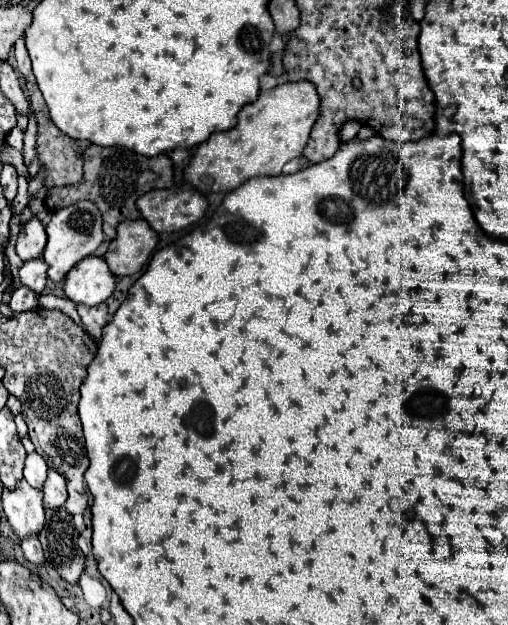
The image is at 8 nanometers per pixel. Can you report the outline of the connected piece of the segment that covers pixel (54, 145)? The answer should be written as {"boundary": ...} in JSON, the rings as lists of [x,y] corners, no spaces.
{"boundary":[[[23,58],[17,60],[17,68],[19,72],[25,76],[25,88],[29,94],[29,102],[33,106],[33,114],[37,118],[39,124],[39,134],[37,134],[37,154],[41,164],[47,166],[47,178],[45,178],[45,186],[53,188],[53,186],[69,186],[69,184],[79,184],[83,180],[83,152],[89,148],[89,142],[83,140],[73,140],[69,136],[65,136],[49,118],[49,112],[45,108],[45,100],[33,80],[33,72],[31,72],[31,60]]]}

